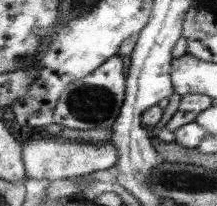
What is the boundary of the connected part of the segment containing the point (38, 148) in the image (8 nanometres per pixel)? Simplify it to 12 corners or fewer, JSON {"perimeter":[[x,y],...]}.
{"perimeter":[[22,143],[29,179],[52,182],[112,171],[110,144]]}

